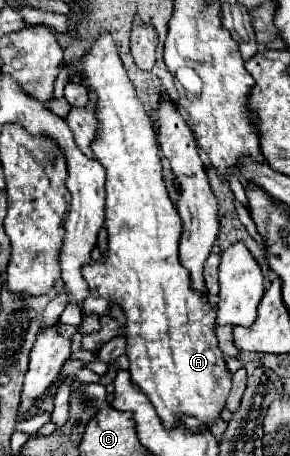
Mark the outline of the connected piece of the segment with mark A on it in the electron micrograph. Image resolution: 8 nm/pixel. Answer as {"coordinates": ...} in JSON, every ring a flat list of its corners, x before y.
{"coordinates":[[100,34,94,42,92,52,84,56,84,82,98,96,96,118,100,118,100,132,92,150,98,162,106,168,106,228,108,228,108,248,101,259,84,266,82,276,89,287,88,298,84,302,86,314,106,314,108,304,116,302,126,314,126,338,128,338,128,358,132,382,148,396,156,414,166,428,178,426,176,414,188,414,204,424,212,424,226,406,230,394,232,374,226,368,218,340,214,336,216,312,212,310,208,298,198,294,190,286,190,274,178,260,178,242,182,234,182,220,174,208,166,186,162,182,162,166,158,156,156,136,152,132,150,116,144,112,136,90,120,62,118,50,110,34]]}

